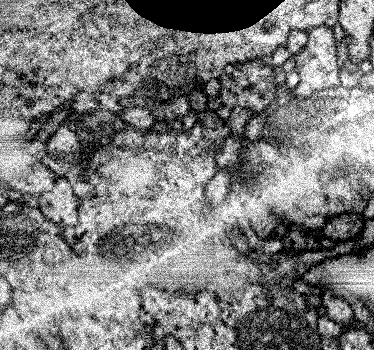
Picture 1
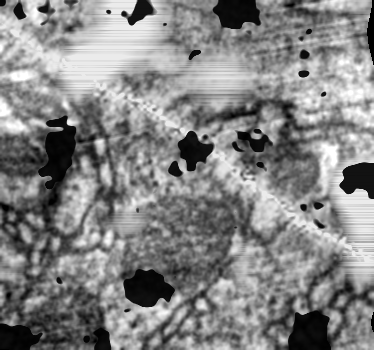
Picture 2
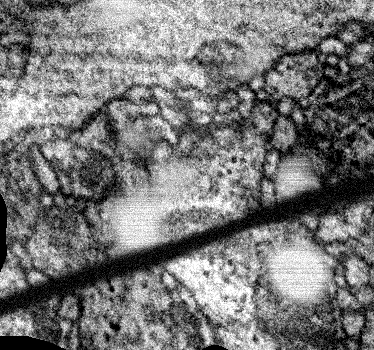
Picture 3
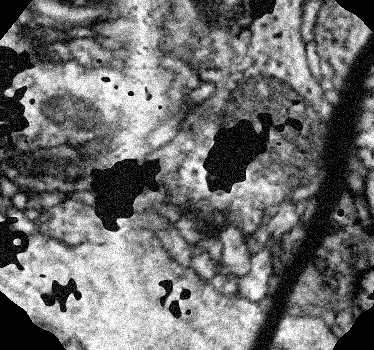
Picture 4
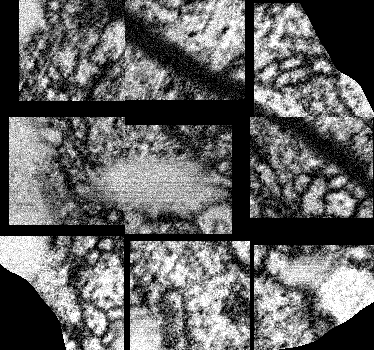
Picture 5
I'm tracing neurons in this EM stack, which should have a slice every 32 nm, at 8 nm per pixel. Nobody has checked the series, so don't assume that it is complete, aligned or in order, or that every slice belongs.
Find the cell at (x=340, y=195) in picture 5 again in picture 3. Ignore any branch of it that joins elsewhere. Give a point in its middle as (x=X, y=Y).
(x=357, y=273)

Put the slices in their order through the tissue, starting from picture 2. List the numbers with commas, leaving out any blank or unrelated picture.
2, 4, 3, 1, 5

